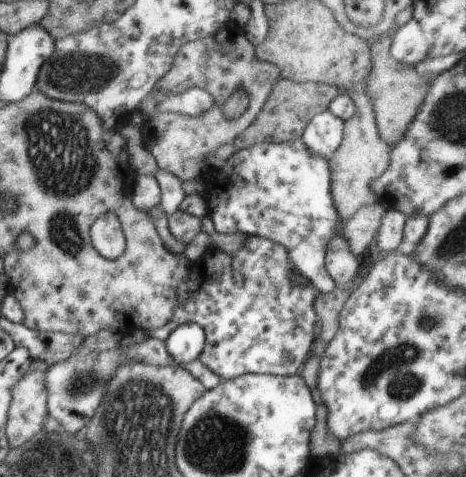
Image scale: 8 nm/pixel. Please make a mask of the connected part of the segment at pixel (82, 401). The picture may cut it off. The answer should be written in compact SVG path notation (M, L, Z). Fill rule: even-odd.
M154 338L142 341L137 345L133 343L128 347L120 345L109 351L90 350L88 347L81 346L75 356L65 360L57 359L45 375L47 391L49 392L47 400L49 416L62 423L62 428L67 432L80 434L84 431L82 428L86 430L84 424L88 424L96 412L114 371L126 361L140 361L162 366L178 365L168 354L165 342Z

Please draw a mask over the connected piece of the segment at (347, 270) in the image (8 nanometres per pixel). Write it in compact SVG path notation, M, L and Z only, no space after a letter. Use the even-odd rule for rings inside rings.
M338 236L325 254L325 267L337 286L348 286L356 280L358 259L350 252L348 243Z

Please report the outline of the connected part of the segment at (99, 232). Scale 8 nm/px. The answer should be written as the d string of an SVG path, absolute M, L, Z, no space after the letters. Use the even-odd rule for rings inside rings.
M110 210L104 216L97 218L90 226L90 240L102 257L115 259L122 255L126 247L126 239L117 214Z

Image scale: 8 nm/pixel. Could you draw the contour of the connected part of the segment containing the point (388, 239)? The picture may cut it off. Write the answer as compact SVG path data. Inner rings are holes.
M385 209L381 225L376 234L373 248L376 251L391 252L403 241L403 232L407 215L396 209Z

